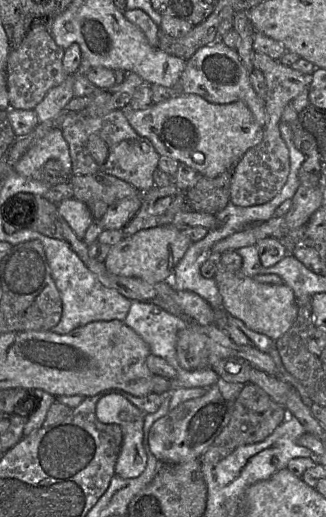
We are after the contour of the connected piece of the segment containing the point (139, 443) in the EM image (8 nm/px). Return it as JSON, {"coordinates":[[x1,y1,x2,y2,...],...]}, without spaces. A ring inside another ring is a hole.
{"coordinates":[[119,393,103,395,96,405,99,421,118,424,122,428,123,443,115,465,115,474,122,478,136,478,146,468,147,456,143,446,146,415]]}

